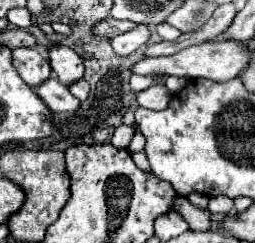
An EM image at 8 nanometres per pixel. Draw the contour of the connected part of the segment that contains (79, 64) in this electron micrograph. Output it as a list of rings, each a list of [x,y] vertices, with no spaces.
[[[55,46],[49,50],[49,60],[51,60],[51,68],[57,74],[59,82],[63,86],[71,86],[73,82],[83,78],[83,60],[65,46]]]

